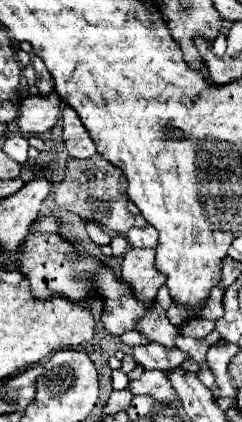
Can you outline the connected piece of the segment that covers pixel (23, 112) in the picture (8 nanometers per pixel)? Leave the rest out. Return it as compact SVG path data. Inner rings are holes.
M53 89L49 95L27 97L19 105L19 127L23 133L45 133L57 125L61 111L61 99Z

